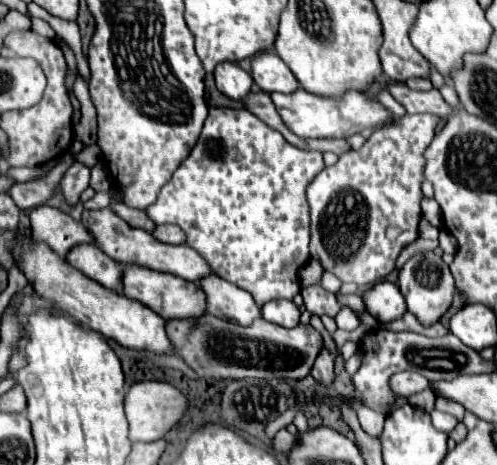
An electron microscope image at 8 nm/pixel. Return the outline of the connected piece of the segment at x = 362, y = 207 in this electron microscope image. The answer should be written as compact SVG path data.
M406 114L402 124L380 128L364 142L360 150L350 150L340 156L334 166L324 168L306 188L310 204L310 258L318 260L324 270L338 276L342 282L368 286L384 280L392 270L400 250L418 238L420 200L422 200L422 152L430 146L440 116Z

